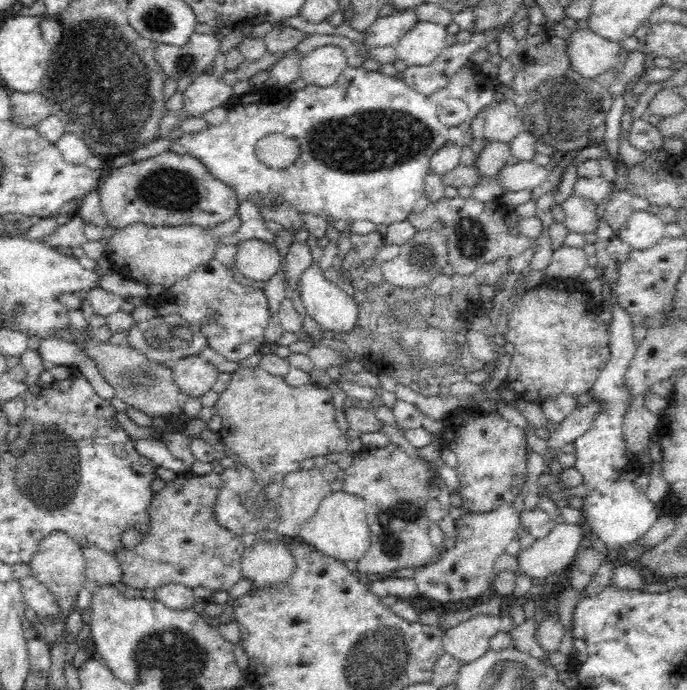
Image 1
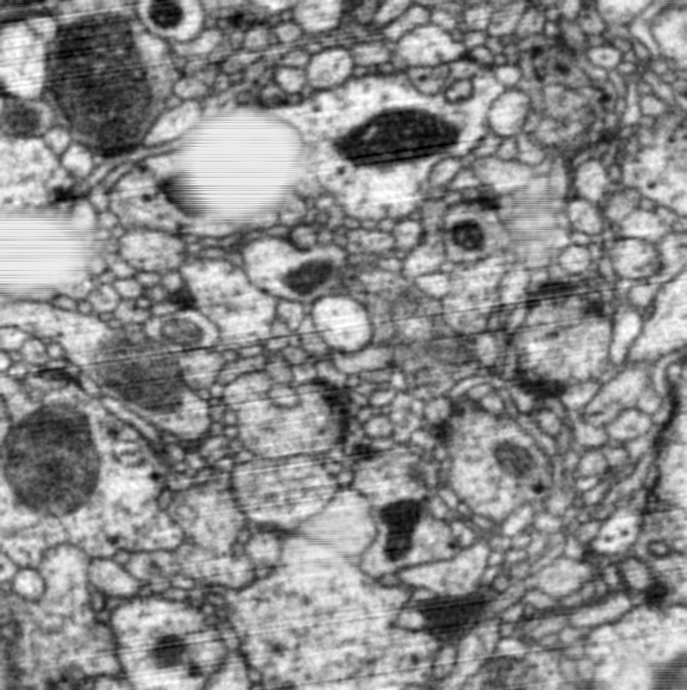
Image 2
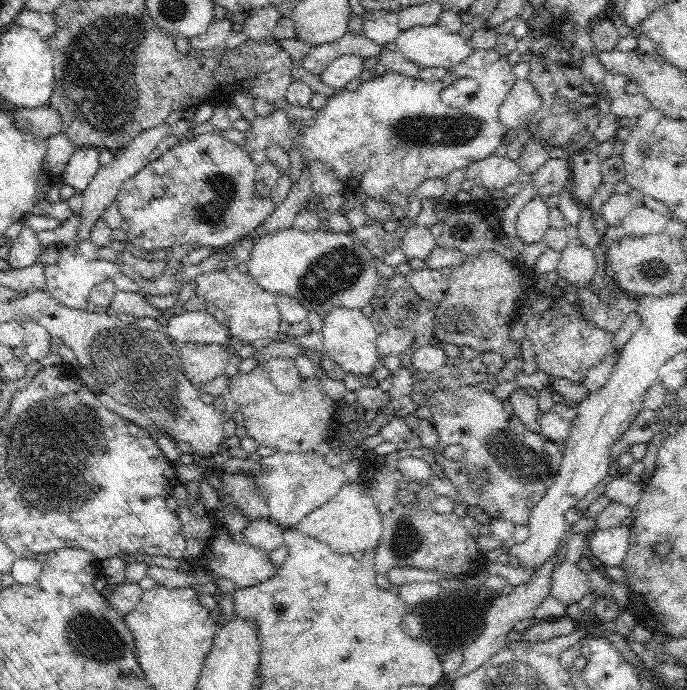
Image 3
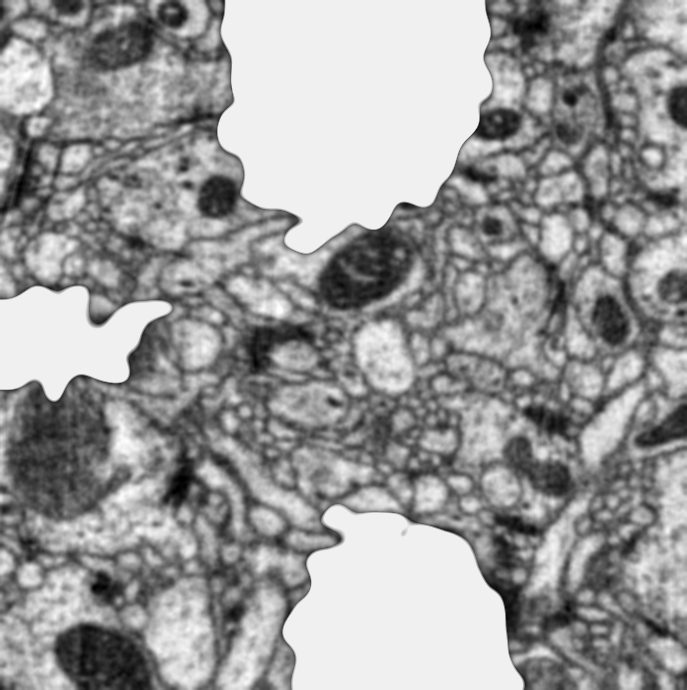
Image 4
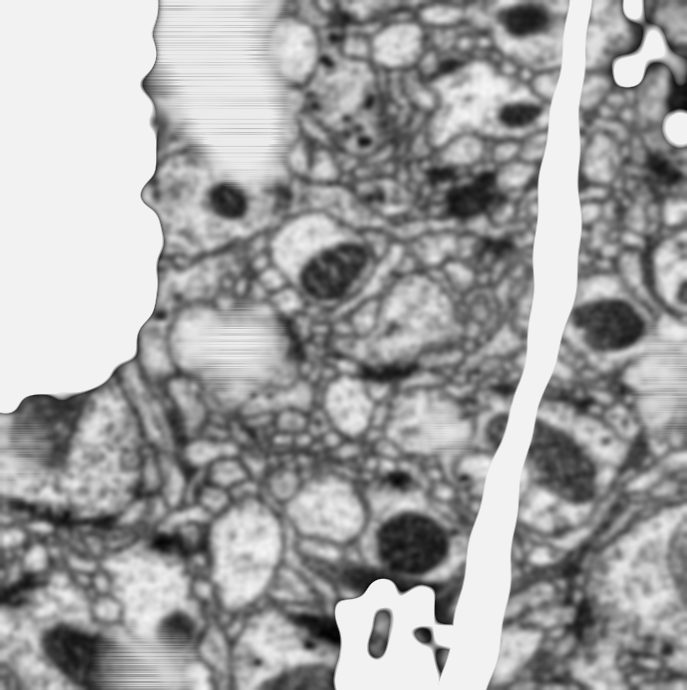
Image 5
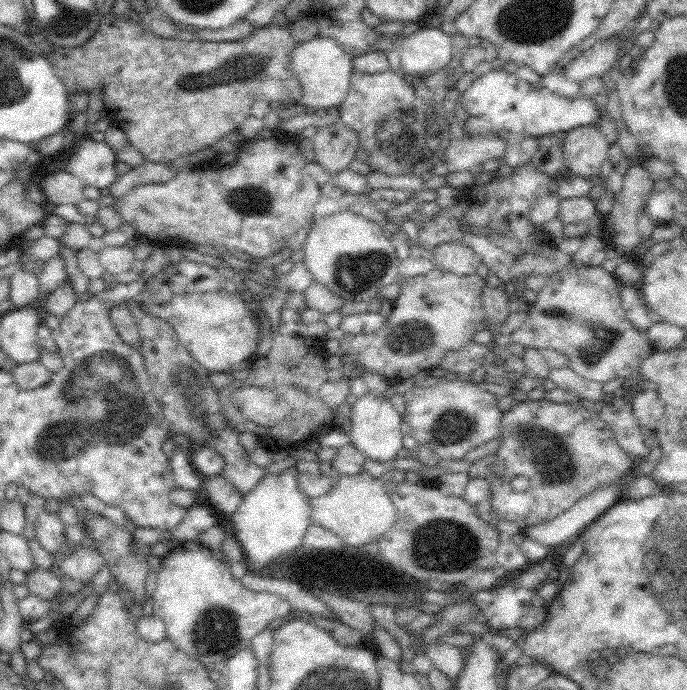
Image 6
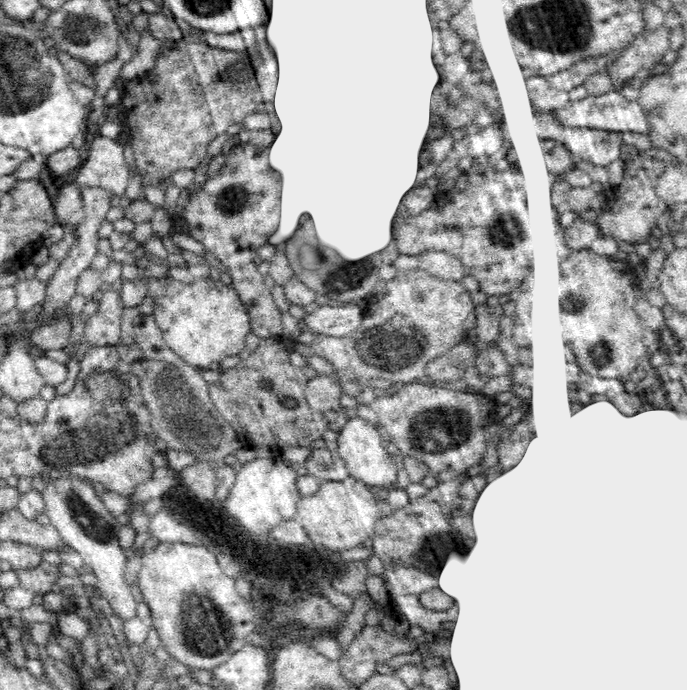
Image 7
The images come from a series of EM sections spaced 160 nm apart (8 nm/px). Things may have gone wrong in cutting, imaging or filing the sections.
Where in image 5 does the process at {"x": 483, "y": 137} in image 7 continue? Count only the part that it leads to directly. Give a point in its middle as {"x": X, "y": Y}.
{"x": 467, "y": 151}

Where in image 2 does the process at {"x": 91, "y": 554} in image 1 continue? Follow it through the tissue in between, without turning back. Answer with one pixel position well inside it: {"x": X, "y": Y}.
{"x": 111, "y": 579}

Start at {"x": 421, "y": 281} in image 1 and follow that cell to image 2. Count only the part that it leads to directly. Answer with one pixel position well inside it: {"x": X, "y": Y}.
{"x": 428, "y": 257}

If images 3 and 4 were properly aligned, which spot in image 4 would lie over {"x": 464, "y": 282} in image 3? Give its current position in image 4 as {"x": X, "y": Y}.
{"x": 500, "y": 282}

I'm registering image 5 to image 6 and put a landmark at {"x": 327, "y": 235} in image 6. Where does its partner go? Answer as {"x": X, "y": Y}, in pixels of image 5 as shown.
{"x": 305, "y": 231}

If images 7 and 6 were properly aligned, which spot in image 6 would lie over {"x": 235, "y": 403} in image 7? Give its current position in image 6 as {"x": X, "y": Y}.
{"x": 255, "y": 405}

